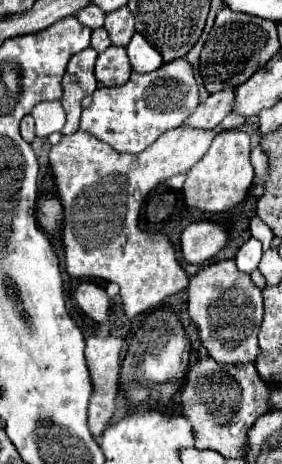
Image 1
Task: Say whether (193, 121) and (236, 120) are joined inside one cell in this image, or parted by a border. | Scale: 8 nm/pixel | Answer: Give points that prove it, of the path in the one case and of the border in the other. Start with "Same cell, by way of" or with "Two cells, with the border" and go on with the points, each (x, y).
Two cells, with the border (213, 130), (232, 112)

